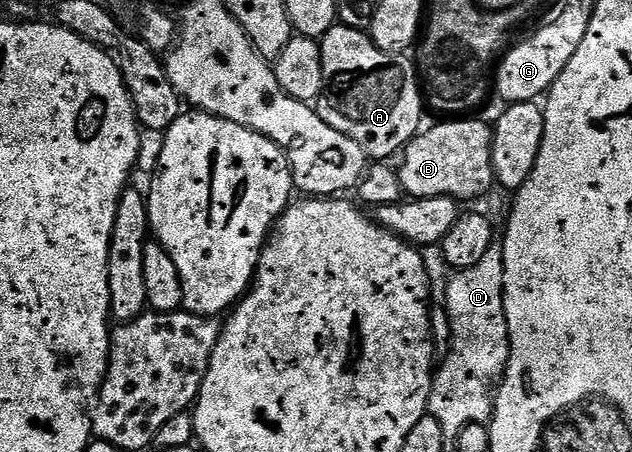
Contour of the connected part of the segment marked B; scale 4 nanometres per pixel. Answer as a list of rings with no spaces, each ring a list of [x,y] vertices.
[[[445,119],[442,125],[433,125],[429,130],[418,132],[417,136],[405,146],[400,154],[397,174],[401,180],[401,191],[406,198],[451,197],[458,203],[469,201],[472,197],[481,197],[489,188],[494,188],[491,147],[493,130],[490,122],[465,121],[469,119]]]

